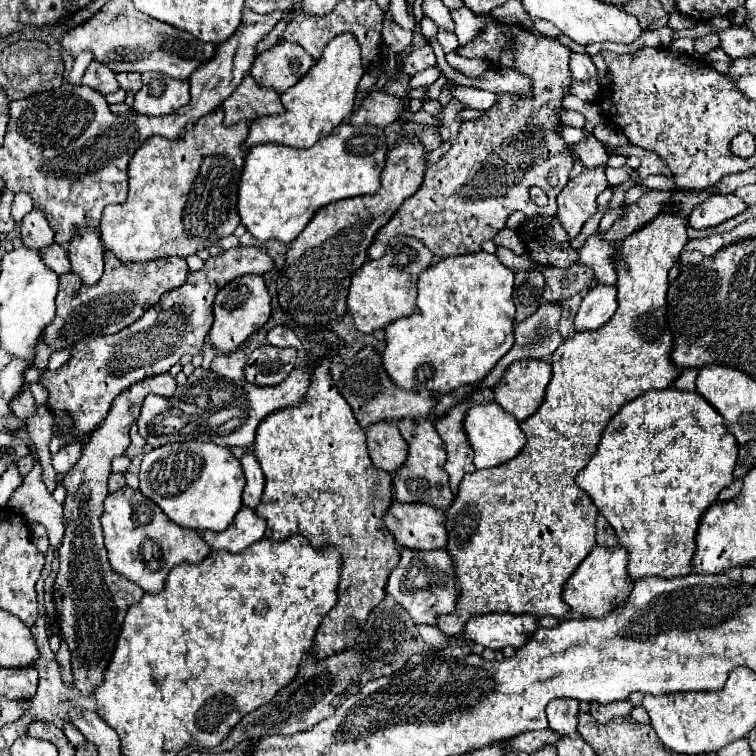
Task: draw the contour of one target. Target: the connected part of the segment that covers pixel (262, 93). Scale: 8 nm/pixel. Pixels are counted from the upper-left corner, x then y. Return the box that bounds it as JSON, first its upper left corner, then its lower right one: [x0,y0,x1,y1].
[222,74,282,126]

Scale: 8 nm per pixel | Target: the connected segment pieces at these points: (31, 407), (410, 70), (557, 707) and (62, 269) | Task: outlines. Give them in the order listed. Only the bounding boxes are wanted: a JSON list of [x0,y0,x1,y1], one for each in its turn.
[[12,386,36,434],[404,44,437,76],[546,698,578,736],[40,244,70,274]]

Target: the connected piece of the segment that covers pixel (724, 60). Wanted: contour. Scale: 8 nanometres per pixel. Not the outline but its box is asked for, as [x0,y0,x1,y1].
[706,48,732,74]

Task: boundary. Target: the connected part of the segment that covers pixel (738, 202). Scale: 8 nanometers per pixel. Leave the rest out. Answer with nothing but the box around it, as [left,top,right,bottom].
[688,194,746,228]

